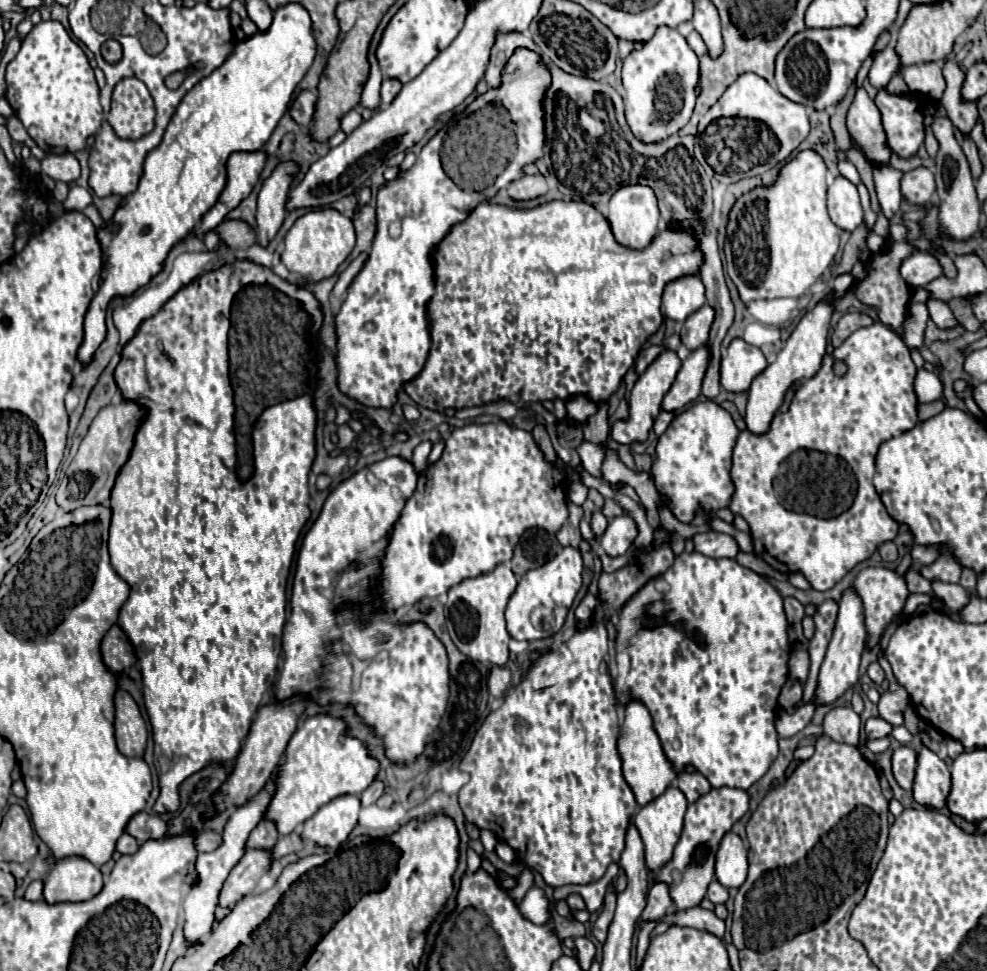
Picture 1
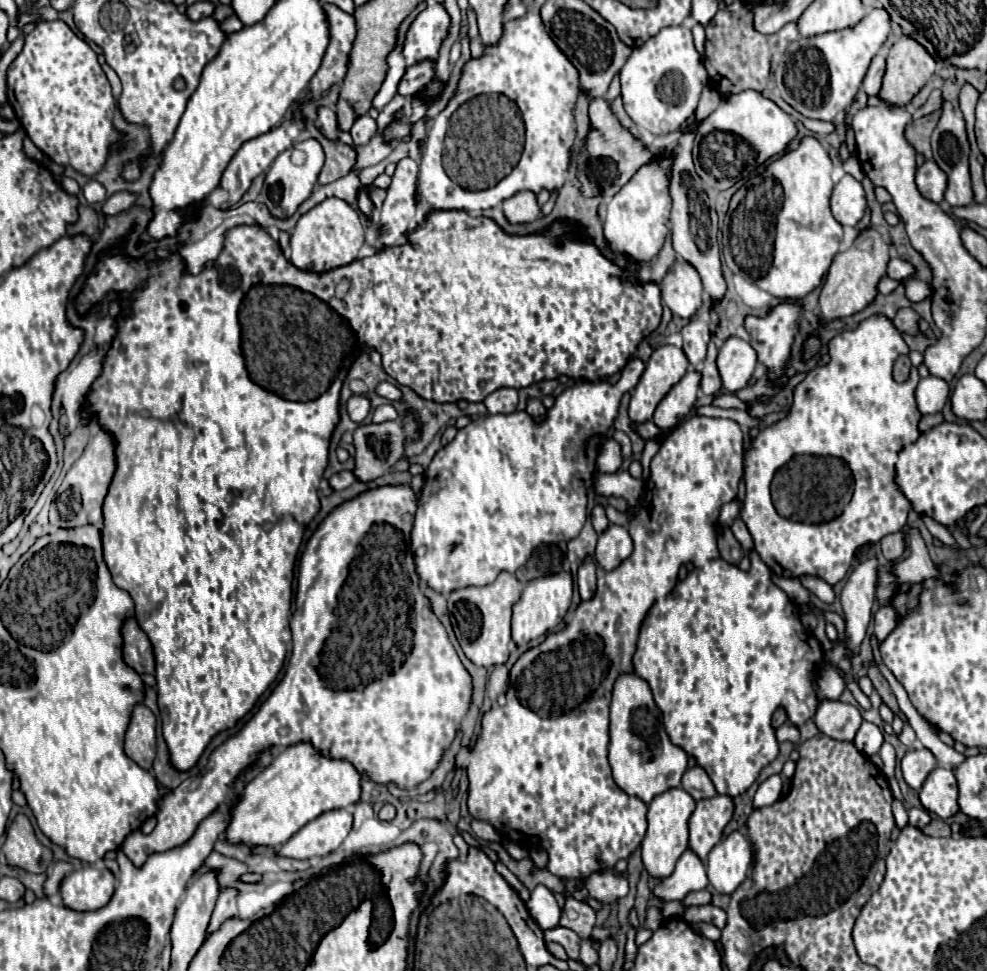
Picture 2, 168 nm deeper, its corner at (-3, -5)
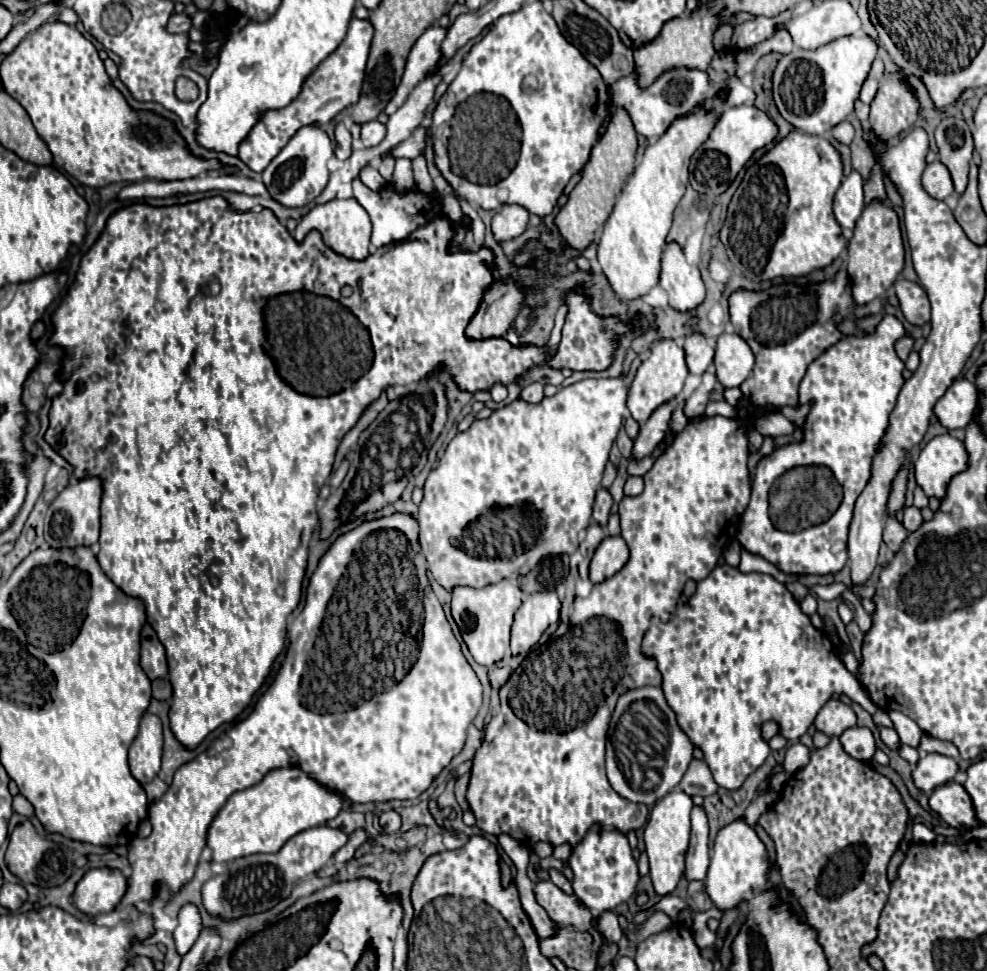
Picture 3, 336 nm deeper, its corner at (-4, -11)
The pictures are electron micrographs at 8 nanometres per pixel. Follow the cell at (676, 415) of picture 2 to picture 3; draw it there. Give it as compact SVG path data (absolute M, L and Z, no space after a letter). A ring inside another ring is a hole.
M668 403L660 405L652 417L648 417L646 423L640 425L638 435L634 437L634 447L632 447L632 459L644 459L652 455L656 445L664 439L666 431L670 429L672 421L672 407Z

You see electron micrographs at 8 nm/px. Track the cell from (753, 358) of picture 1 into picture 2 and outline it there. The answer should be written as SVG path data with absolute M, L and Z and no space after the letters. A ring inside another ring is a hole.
M729 337L719 349L717 367L721 373L723 387L729 393L737 393L747 387L749 379L753 377L757 367L757 353L747 341L739 337Z

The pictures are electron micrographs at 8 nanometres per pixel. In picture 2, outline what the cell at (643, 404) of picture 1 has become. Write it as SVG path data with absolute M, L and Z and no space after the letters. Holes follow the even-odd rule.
M663 345L653 351L647 361L645 373L641 375L637 387L631 391L629 417L633 423L645 423L653 419L659 401L669 393L669 389L679 383L687 373L689 361L679 347Z

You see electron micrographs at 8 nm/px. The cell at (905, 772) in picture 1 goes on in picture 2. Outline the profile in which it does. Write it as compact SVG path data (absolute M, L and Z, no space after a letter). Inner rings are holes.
M919 749L919 751L907 751L905 757L901 759L901 769L903 769L903 777L905 783L919 791L925 777L931 773L931 769L937 767L937 759L933 757L933 753L929 749Z

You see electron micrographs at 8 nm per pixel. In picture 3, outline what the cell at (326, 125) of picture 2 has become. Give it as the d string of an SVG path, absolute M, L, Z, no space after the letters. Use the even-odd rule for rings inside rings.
M338 123L336 133L334 133L334 139L336 139L336 145L334 145L336 157L338 157L340 161L346 161L346 159L352 155L352 135L350 135L350 131L344 127L344 123Z

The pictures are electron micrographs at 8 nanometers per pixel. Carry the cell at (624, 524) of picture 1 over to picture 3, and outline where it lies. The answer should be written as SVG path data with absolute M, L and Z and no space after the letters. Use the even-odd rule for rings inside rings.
M606 537L590 563L590 581L592 583L602 583L604 579L612 577L614 573L618 573L624 563L628 561L628 547L626 541L622 537Z

